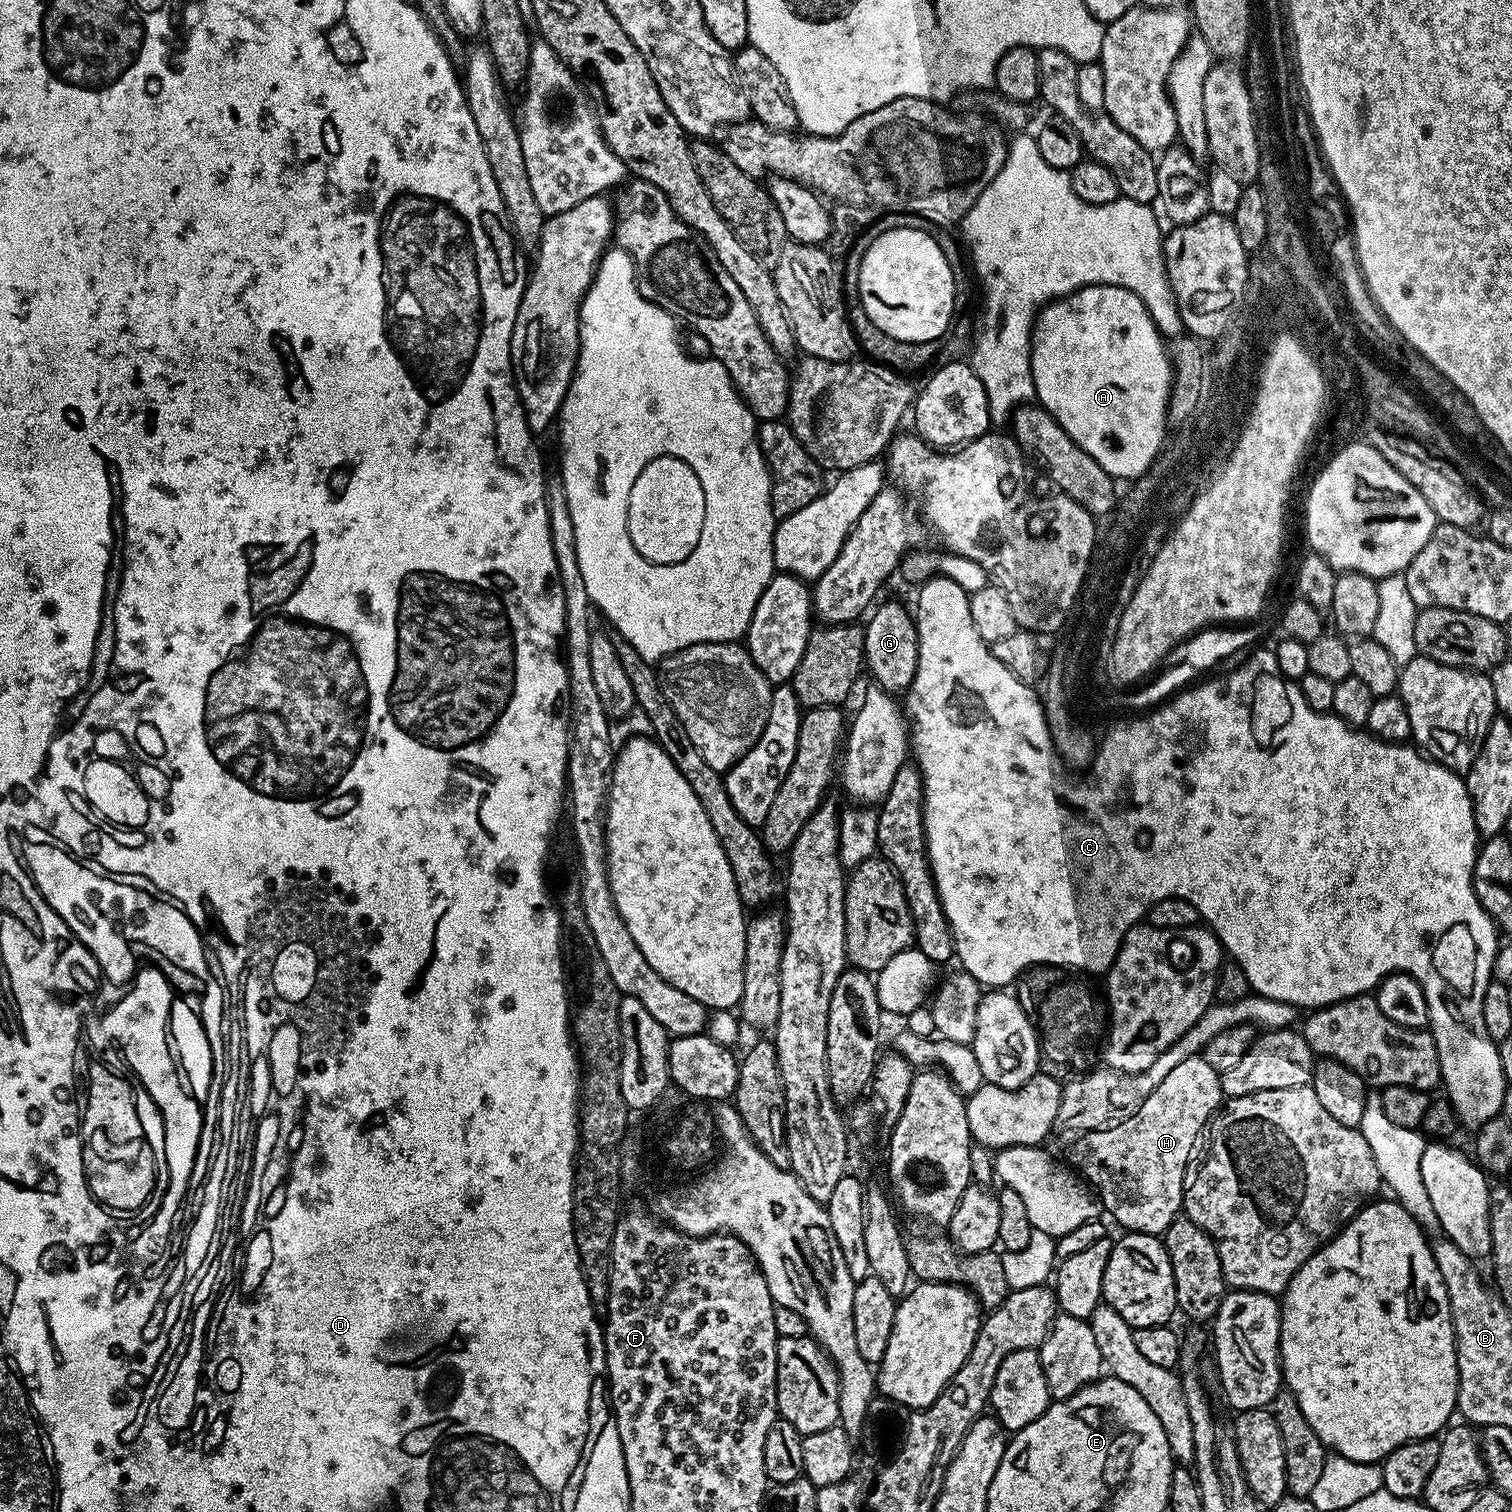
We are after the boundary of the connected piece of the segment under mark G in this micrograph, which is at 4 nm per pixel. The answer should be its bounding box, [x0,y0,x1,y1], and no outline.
[863,600,918,694]

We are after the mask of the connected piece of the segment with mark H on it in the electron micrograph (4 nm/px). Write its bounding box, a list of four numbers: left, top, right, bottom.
[1067,1055,1221,1237]

